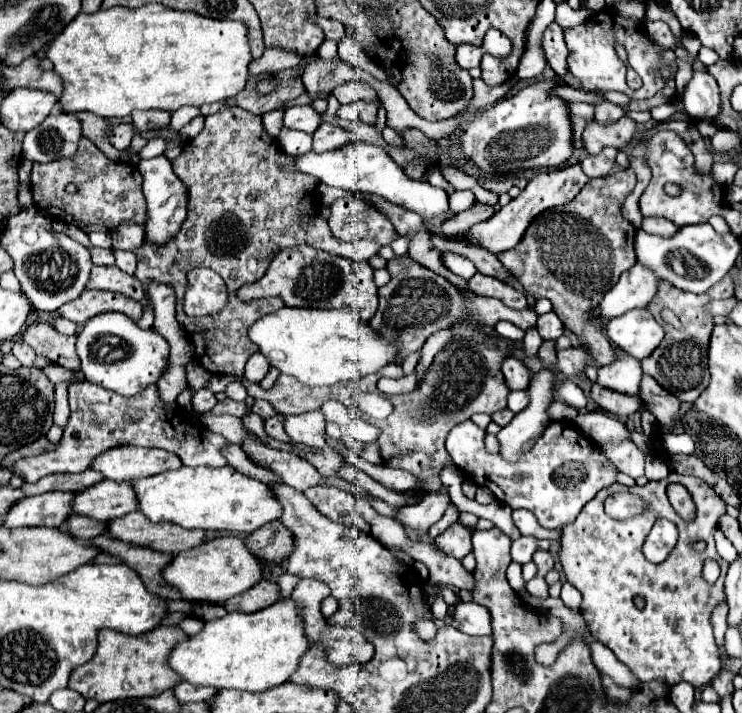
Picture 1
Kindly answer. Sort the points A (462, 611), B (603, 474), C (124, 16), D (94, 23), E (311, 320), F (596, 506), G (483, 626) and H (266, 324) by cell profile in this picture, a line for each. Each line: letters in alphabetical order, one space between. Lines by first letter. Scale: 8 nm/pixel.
A G
B
C D
E H
F

